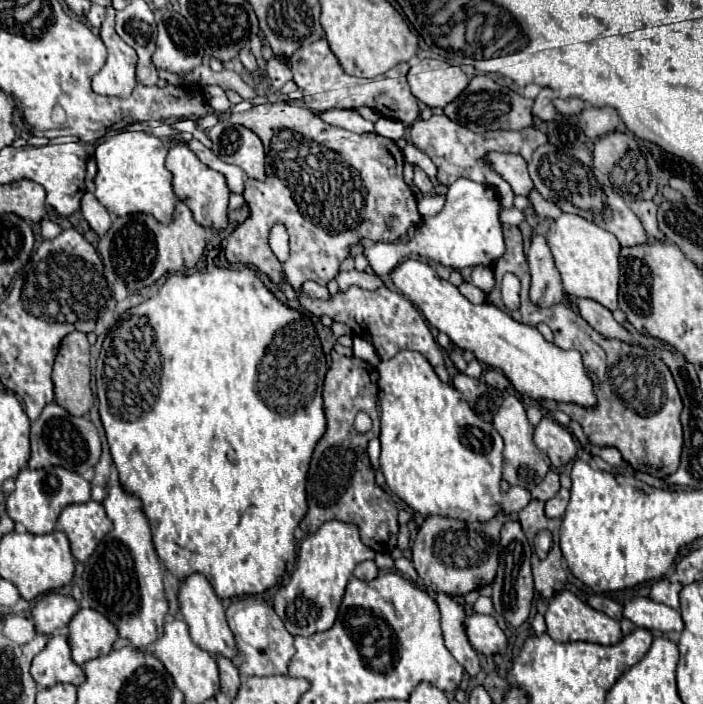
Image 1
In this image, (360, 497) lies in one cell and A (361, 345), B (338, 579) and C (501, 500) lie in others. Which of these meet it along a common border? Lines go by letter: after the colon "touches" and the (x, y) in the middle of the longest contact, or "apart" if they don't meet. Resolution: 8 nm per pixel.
A: touches (364, 360)
B: touches (346, 522)
C: touches (379, 421)

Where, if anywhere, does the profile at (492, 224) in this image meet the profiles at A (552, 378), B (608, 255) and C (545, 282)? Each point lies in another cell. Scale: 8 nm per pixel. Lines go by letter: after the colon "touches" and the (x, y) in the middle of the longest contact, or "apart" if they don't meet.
A: touches (407, 257)
B: apart
C: apart

